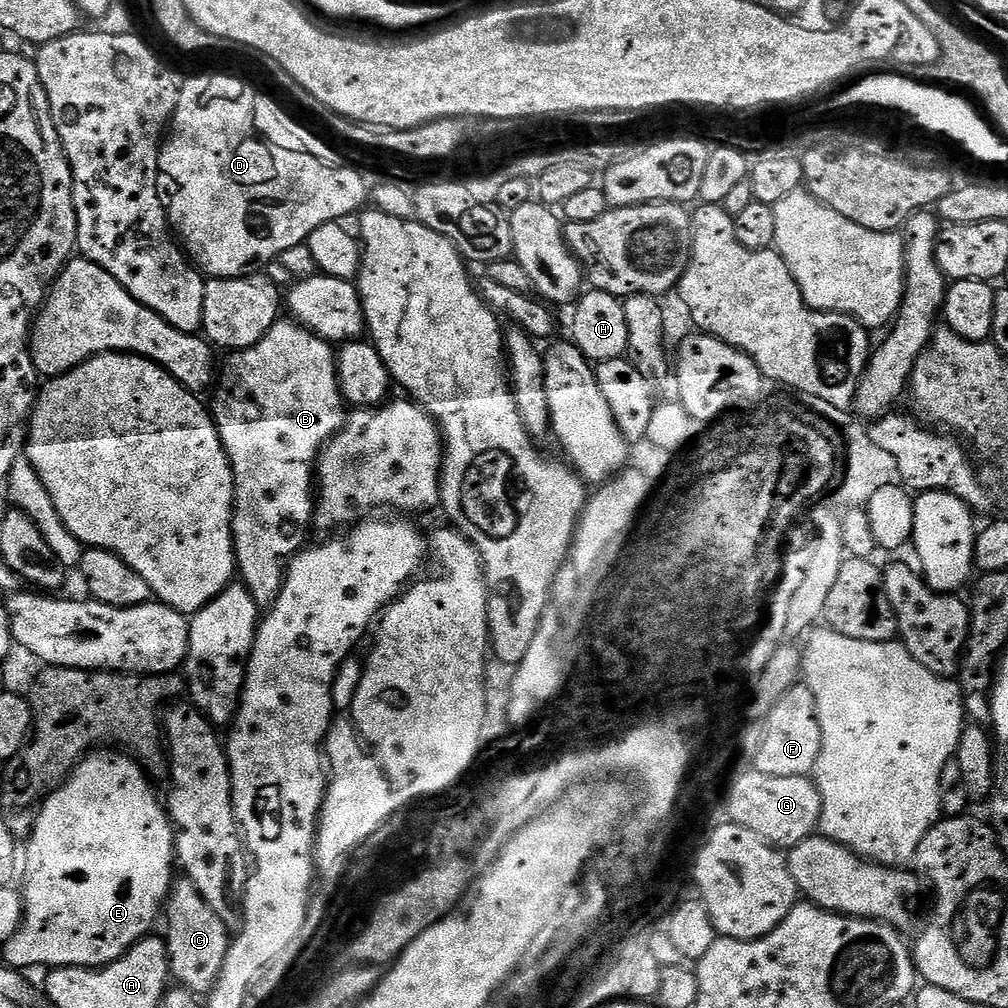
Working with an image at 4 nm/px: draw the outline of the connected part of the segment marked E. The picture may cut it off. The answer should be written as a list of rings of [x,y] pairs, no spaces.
[[[92,750],[87,753],[72,769],[64,783],[48,793],[46,799],[39,805],[35,813],[36,825],[32,828],[32,837],[28,840],[28,857],[22,860],[22,876],[24,872],[24,923],[19,932],[14,934],[2,945],[3,963],[17,970],[26,968],[107,968],[118,958],[125,956],[139,941],[153,931],[156,919],[161,919],[165,901],[172,890],[174,875],[172,864],[176,860],[176,833],[172,826],[172,817],[168,815],[167,807],[162,803],[162,796],[156,793],[154,785],[148,781],[144,773],[145,765],[139,759],[125,754],[120,750]]]

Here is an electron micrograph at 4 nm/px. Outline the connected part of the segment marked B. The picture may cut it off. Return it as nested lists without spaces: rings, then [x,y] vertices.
[[[281,318],[277,320],[276,325],[272,327],[272,329],[261,338],[260,341],[257,342],[254,346],[250,346],[249,348],[245,348],[243,350],[237,351],[235,354],[229,355],[232,356],[228,360],[228,365],[224,368],[224,377],[220,380],[220,389],[216,392],[216,397],[213,398],[212,404],[210,400],[210,411],[212,413],[212,419],[216,421],[216,429],[218,430],[218,434],[220,435],[220,441],[222,442],[222,446],[224,447],[224,452],[228,456],[228,462],[232,466],[232,477],[234,478],[234,486],[236,487],[236,503],[232,510],[232,544],[236,547],[236,566],[238,569],[239,579],[242,581],[245,588],[247,588],[249,594],[254,598],[254,602],[256,603],[256,607],[261,610],[267,610],[271,608],[272,603],[276,601],[278,598],[278,594],[282,590],[282,586],[284,585],[284,573],[286,571],[286,562],[291,560],[293,556],[296,555],[297,552],[301,551],[305,547],[306,541],[304,539],[308,536],[308,527],[312,524],[312,500],[314,504],[314,465],[318,459],[318,453],[321,448],[324,447],[325,444],[328,443],[329,440],[332,439],[333,436],[336,435],[337,432],[340,431],[341,428],[344,427],[344,421],[346,419],[346,411],[344,412],[344,408],[346,409],[346,401],[340,391],[340,374],[338,371],[338,356],[334,351],[332,352],[333,345],[329,343],[329,341],[324,340],[321,336],[316,336],[312,333],[309,328],[305,328],[302,324],[297,324],[295,320],[291,318]]]

